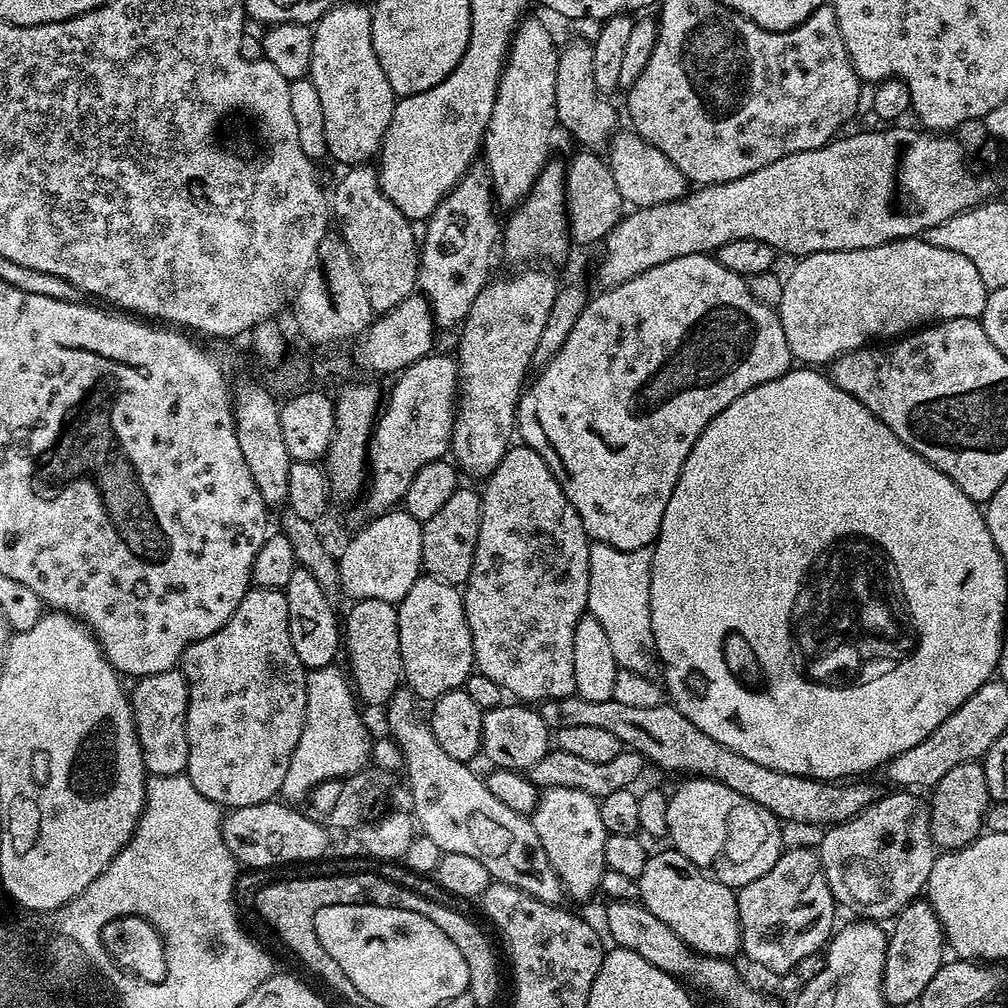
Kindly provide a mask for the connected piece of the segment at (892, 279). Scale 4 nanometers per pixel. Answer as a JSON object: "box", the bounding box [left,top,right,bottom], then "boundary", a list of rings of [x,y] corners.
{"box":[778,238,989,366],"boundary":[[[923,238],[892,240],[882,246],[849,252],[819,252],[799,257],[793,264],[796,265],[792,273],[784,280],[778,315],[793,361],[804,366],[828,366],[842,354],[876,341],[899,338],[942,320],[975,320],[983,314],[989,293],[974,262],[954,250],[931,245]]]}

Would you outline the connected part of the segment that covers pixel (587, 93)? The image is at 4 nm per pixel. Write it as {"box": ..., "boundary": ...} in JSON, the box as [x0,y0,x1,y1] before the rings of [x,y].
{"box":[554,38,617,150],"boundary":[[[572,38],[568,45],[561,47],[558,52],[558,70],[554,82],[554,94],[556,95],[556,119],[559,127],[565,128],[574,139],[577,145],[588,150],[600,150],[612,139],[613,132],[617,131],[616,112],[612,109],[611,99],[605,98],[596,88],[594,82],[594,50],[591,43],[584,39]]]}

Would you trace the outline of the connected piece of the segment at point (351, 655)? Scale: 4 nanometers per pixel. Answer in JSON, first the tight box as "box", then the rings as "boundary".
{"box":[342,600,404,705],"boundary":[[[357,600],[351,607],[348,617],[342,620],[342,648],[346,656],[348,652],[346,668],[350,673],[350,683],[363,703],[365,700],[368,704],[387,705],[392,695],[401,691],[404,678],[397,605],[381,600]]]}

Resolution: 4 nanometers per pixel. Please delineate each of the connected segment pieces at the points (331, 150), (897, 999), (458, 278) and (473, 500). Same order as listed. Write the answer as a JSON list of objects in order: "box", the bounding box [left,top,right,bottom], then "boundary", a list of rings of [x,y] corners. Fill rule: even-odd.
[{"box":[310,2,398,166],"boundary":[[[340,2],[316,21],[310,79],[322,101],[328,156],[343,166],[369,163],[384,142],[398,99],[374,54],[369,5]]]},{"box":[882,898,946,1005],"boundary":[[[917,898],[904,907],[895,917],[890,928],[886,966],[882,978],[885,1005],[912,1004],[920,999],[922,990],[930,983],[930,978],[938,974],[940,967],[946,963],[946,933],[944,925],[927,899]]]},{"box":[418,166,498,329],"boundary":[[[473,166],[455,186],[448,191],[446,198],[438,202],[432,215],[426,221],[424,234],[422,232],[422,243],[420,250],[420,279],[418,281],[419,291],[428,300],[432,308],[432,318],[441,329],[452,328],[464,323],[468,317],[470,306],[474,306],[474,298],[489,283],[488,267],[492,264],[492,247],[498,244],[498,224],[496,228],[496,216],[492,213],[494,209],[494,193],[492,191],[492,180],[488,177],[488,169],[483,166]]]},{"box":[422,486,481,586],"boundary":[[[458,486],[450,499],[434,514],[434,518],[422,524],[422,568],[427,575],[438,578],[447,584],[463,586],[472,573],[474,546],[478,542],[480,529],[481,493],[472,488]]]}]

